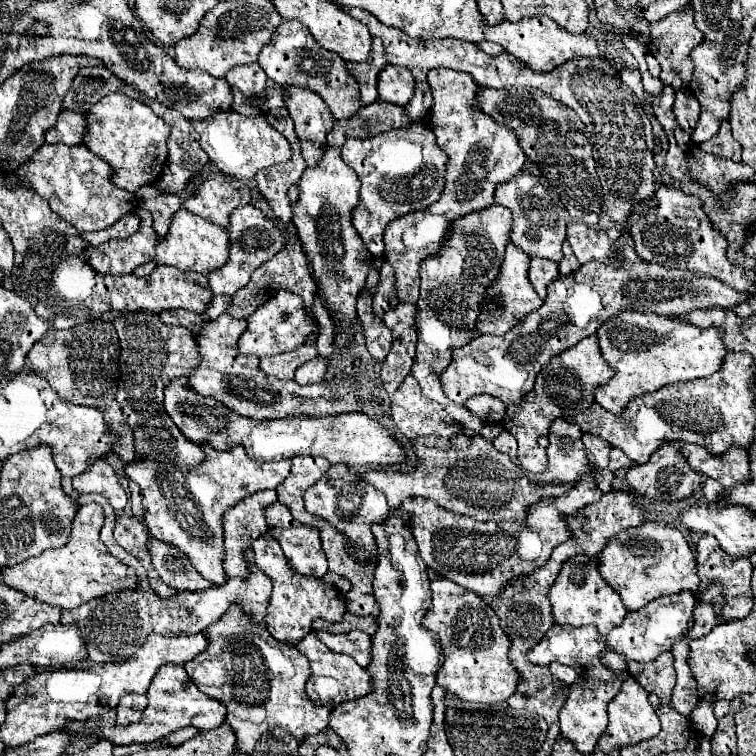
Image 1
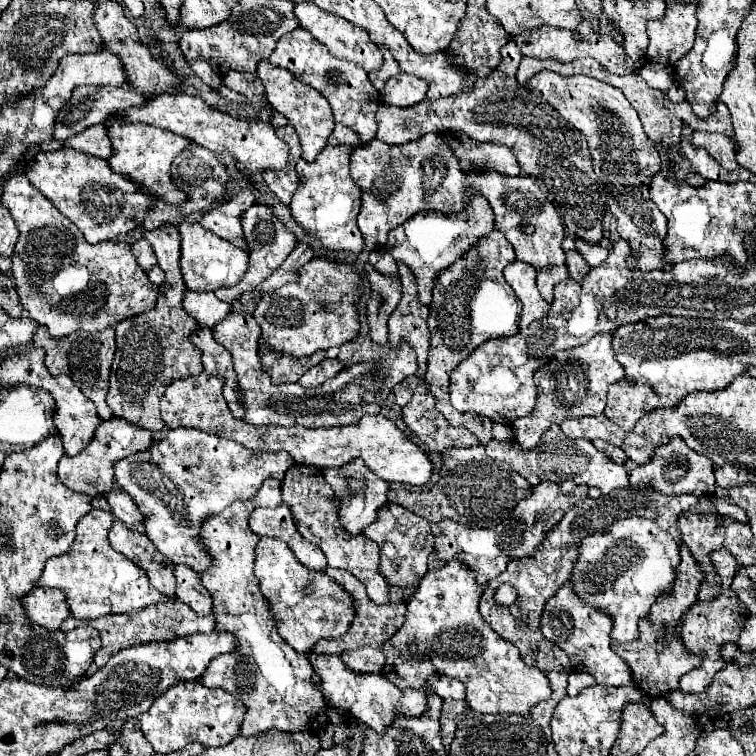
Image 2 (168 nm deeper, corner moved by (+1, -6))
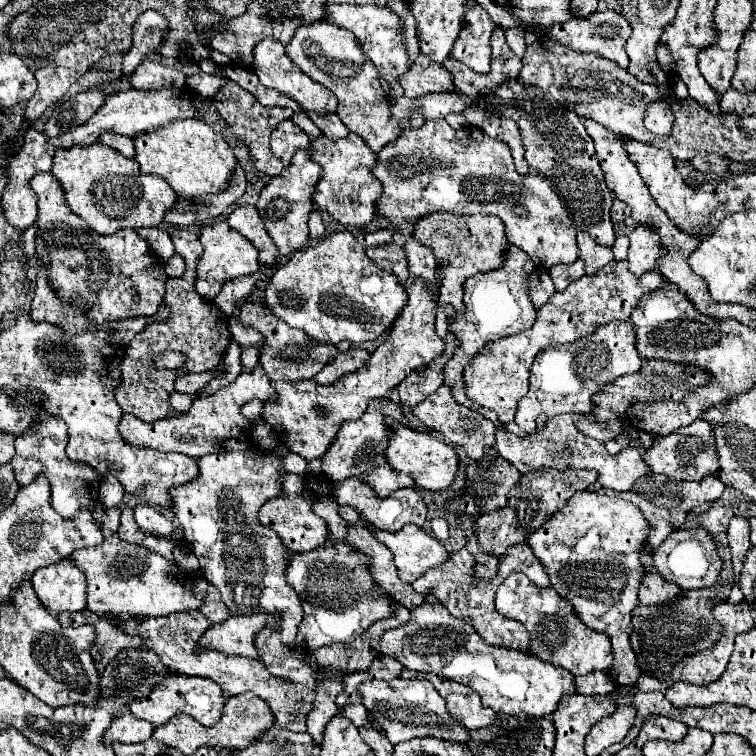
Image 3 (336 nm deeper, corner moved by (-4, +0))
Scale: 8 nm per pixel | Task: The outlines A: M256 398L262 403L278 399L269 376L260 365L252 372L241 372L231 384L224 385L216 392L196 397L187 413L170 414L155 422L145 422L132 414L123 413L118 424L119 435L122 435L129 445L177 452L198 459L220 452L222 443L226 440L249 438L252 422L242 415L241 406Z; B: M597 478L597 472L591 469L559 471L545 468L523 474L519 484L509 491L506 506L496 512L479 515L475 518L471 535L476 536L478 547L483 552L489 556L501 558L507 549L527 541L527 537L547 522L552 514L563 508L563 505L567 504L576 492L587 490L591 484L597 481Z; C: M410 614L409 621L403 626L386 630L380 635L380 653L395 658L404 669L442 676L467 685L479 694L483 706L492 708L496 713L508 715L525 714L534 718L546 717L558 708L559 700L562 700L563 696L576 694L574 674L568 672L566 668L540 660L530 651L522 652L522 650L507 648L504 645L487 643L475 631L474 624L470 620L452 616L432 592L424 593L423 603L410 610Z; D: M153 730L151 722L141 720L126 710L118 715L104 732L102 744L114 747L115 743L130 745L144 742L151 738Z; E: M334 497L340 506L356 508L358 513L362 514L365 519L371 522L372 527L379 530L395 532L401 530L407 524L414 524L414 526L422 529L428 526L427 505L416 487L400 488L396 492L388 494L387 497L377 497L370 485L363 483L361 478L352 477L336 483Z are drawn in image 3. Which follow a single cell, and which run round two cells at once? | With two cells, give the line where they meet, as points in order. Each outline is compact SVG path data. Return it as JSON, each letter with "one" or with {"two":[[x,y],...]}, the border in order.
{"A":"one","B":"one","C":"one","D":"one","E":"one"}

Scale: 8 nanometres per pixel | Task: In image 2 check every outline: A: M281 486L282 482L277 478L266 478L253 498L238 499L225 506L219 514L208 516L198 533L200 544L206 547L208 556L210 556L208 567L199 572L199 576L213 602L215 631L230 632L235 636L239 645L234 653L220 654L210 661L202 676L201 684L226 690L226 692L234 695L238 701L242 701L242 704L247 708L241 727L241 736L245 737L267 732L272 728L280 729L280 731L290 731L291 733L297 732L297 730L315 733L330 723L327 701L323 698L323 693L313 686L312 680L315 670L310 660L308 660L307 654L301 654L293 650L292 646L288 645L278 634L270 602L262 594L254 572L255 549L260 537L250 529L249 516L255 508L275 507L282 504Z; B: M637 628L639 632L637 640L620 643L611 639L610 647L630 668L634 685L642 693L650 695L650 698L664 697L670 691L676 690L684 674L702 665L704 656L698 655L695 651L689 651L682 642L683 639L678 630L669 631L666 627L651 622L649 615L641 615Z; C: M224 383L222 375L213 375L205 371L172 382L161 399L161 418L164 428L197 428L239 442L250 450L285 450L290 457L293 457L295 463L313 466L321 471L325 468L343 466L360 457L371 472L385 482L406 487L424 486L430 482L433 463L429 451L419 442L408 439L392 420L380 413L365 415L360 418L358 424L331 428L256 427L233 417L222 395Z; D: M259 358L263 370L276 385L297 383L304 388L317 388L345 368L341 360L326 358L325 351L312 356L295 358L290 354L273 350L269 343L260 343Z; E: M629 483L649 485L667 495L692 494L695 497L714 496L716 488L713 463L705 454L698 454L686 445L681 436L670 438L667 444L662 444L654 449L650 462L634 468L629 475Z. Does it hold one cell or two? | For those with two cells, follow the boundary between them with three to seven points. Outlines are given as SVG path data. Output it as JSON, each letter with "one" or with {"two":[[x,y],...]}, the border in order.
{"A":"one","B":"one","C":"one","D":{"two":[[326,358],[311,367],[297,383]]},"E":"one"}

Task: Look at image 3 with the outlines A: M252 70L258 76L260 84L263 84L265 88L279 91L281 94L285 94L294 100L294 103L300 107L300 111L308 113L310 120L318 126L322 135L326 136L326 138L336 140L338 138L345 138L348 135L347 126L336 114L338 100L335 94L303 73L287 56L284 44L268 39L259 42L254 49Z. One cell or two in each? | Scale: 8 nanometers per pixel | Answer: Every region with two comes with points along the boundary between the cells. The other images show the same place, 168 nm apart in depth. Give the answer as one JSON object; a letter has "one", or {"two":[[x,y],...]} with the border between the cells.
{"A":{"two":[[308,113],[314,112],[319,115],[335,113]]}}

